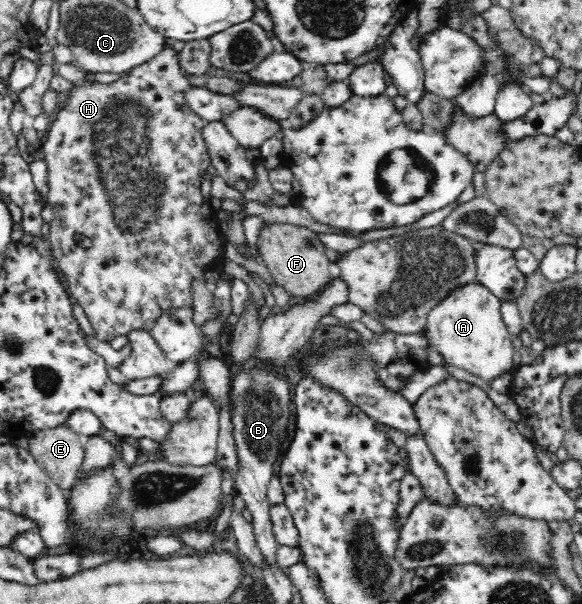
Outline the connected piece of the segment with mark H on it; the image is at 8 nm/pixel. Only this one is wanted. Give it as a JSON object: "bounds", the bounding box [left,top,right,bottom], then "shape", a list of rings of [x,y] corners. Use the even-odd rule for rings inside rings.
{"bounds":[42,46,227,342],"shape":[[[165,46],[162,51],[142,63],[133,67],[127,74],[122,74],[120,79],[109,84],[88,82],[86,72],[76,63],[69,62],[58,64],[58,73],[72,82],[72,89],[64,102],[64,106],[58,111],[56,121],[51,123],[43,143],[42,151],[48,171],[47,202],[52,205],[54,217],[51,220],[48,241],[52,244],[52,254],[61,269],[61,273],[67,279],[67,287],[70,295],[80,305],[86,316],[96,330],[96,337],[102,342],[110,342],[120,335],[128,336],[135,330],[150,332],[158,318],[168,309],[180,307],[192,308],[192,281],[204,281],[204,273],[213,268],[220,268],[224,257],[220,249],[226,245],[227,240],[220,232],[217,212],[211,207],[200,192],[200,185],[204,180],[202,173],[210,167],[210,156],[203,140],[201,131],[208,123],[202,117],[194,114],[186,103],[184,93],[193,85],[186,78],[178,59],[178,52],[171,46]]]}

